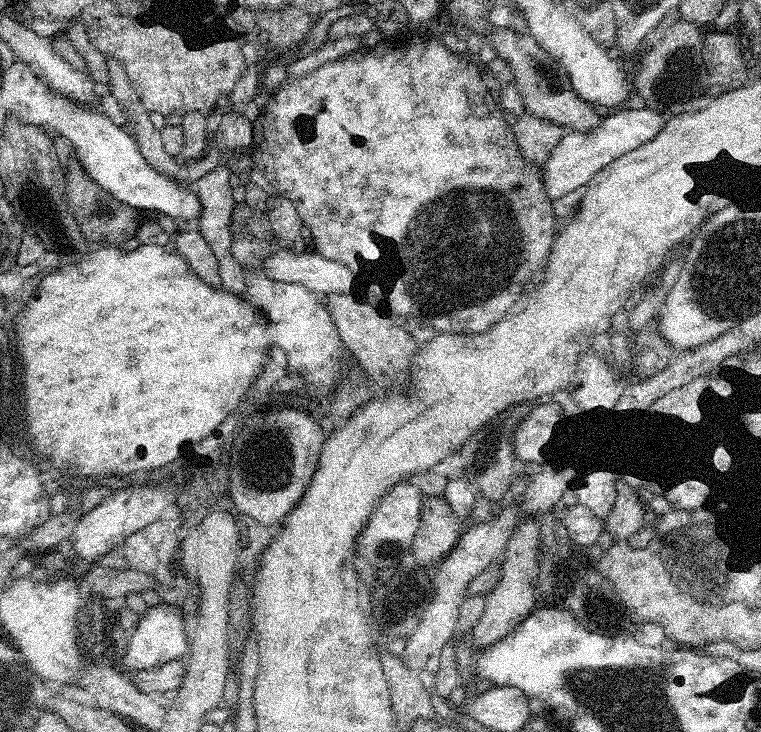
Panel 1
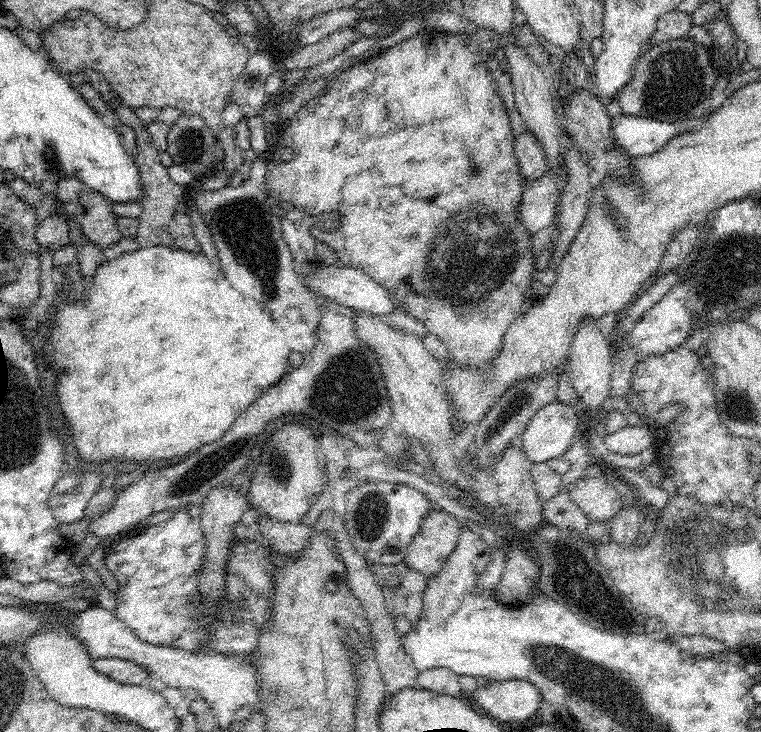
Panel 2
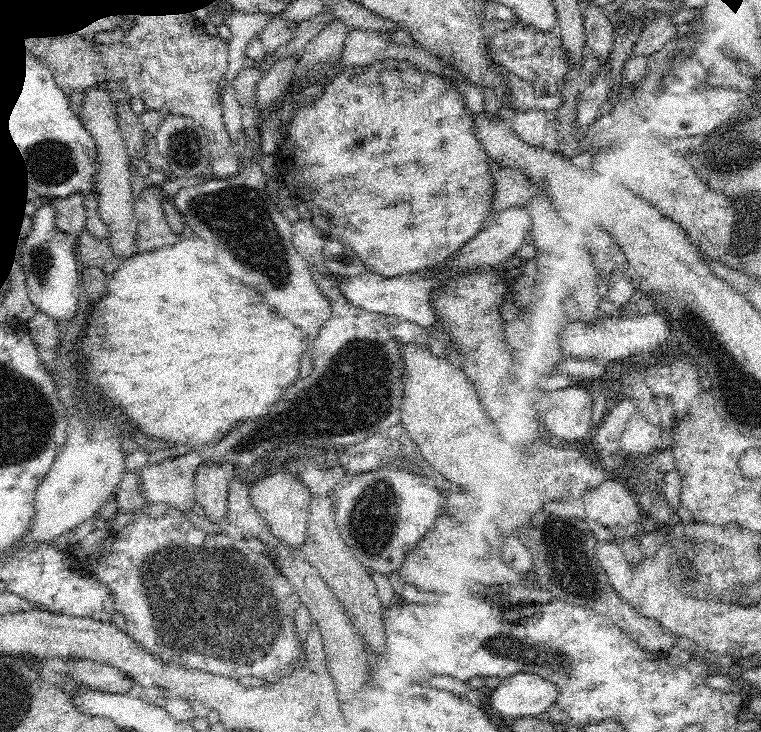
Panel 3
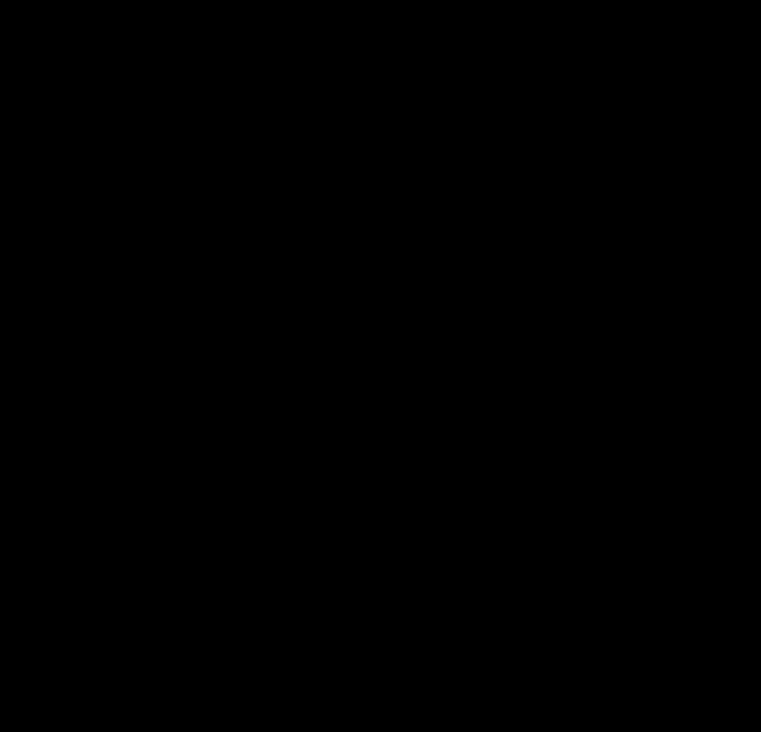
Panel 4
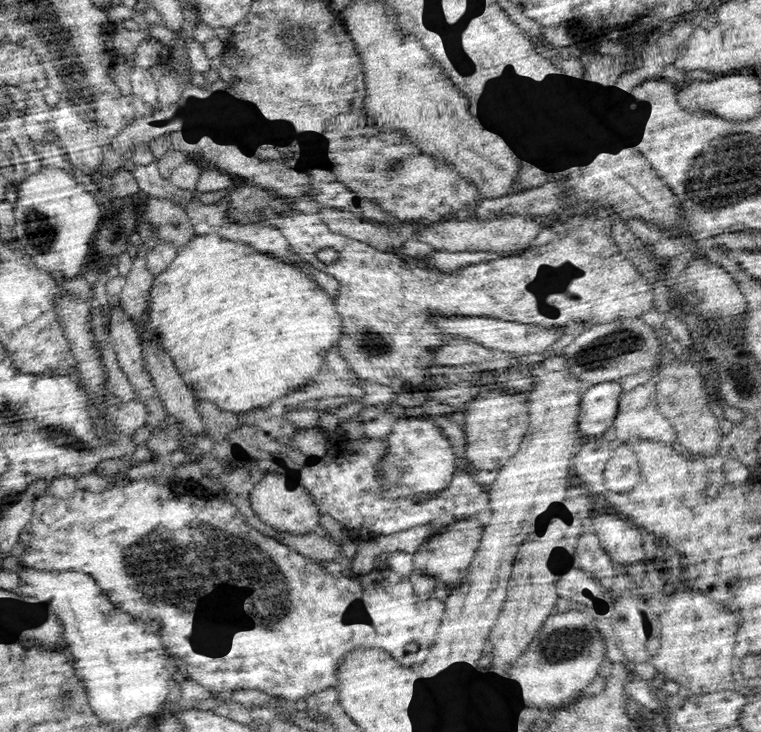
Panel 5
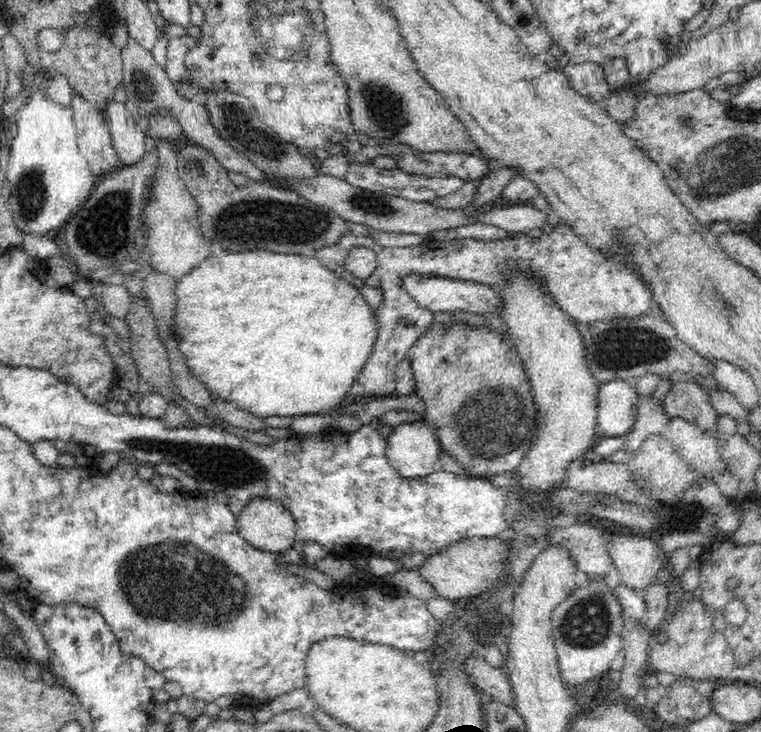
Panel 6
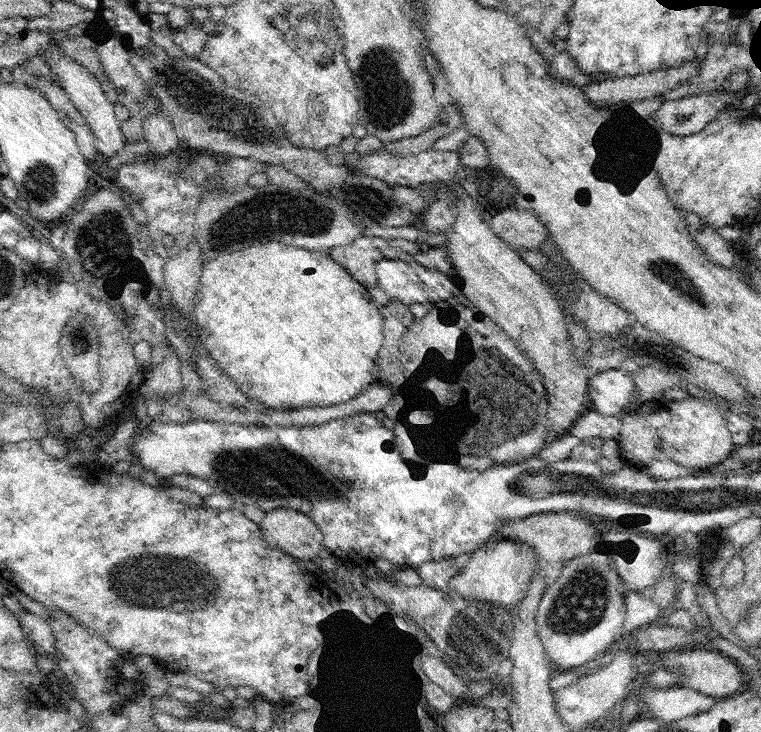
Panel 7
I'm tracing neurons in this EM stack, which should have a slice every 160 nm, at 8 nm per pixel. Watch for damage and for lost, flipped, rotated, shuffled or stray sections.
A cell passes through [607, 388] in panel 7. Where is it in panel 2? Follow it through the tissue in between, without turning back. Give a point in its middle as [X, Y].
[549, 434]

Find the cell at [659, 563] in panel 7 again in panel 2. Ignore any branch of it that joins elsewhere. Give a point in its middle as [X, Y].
[598, 499]

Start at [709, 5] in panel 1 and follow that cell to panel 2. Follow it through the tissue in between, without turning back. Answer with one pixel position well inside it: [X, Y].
[677, 25]

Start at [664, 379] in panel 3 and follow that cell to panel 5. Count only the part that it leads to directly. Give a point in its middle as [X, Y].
[746, 535]

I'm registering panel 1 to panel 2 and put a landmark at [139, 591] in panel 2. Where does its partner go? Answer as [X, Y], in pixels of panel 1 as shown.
[146, 593]

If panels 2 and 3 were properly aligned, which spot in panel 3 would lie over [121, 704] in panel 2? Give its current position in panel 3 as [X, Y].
[131, 717]

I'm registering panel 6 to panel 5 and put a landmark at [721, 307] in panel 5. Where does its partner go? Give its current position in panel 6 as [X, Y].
[707, 307]

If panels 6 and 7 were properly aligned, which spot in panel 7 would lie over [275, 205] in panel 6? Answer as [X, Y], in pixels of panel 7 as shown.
[279, 199]

